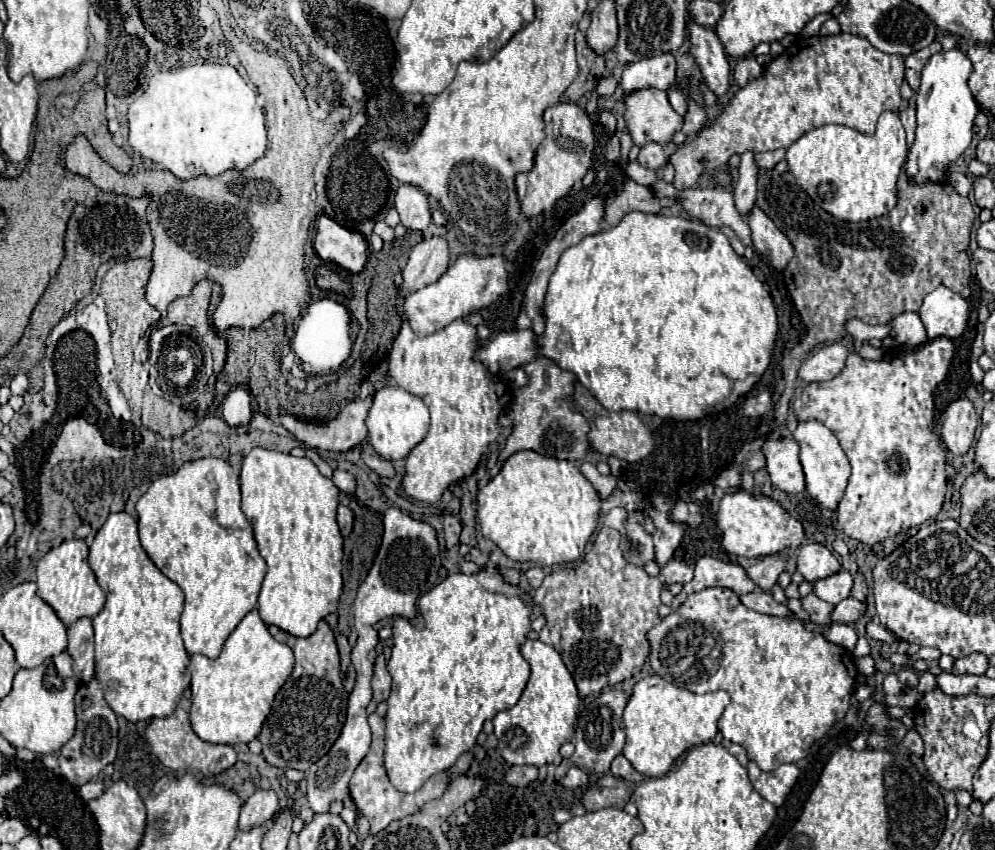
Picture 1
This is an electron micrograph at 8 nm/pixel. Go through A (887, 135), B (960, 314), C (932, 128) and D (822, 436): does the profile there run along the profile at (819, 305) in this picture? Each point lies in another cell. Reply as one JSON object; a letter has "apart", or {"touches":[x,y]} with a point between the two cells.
{"A":{"touches":[834,215]},"B":{"touches":[947,287]},"C":{"touches":[920,184]},"D":"apart"}

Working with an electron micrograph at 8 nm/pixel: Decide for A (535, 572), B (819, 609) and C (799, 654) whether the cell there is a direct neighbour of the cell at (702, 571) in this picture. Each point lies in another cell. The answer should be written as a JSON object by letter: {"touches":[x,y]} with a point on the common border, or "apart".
{"A":"apart","B":"apart","C":{"touches":[704,589]}}

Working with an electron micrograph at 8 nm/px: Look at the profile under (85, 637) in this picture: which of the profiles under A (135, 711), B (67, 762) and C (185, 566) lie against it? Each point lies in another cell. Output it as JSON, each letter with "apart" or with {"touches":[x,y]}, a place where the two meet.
{"A":{"touches":[94,648]},"B":{"touches":[87,682]},"C":"apart"}

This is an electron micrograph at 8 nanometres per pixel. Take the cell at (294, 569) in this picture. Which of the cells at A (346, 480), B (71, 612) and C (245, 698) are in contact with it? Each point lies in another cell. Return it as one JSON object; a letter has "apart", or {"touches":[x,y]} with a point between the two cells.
{"A":{"touches":[335,485]},"B":"apart","C":{"touches":[260,617]}}

